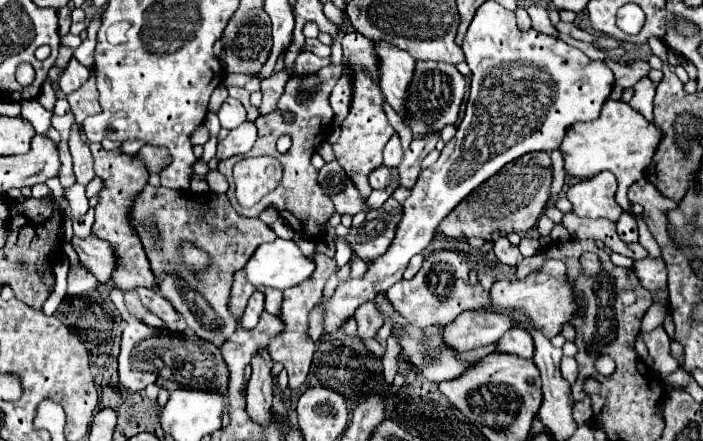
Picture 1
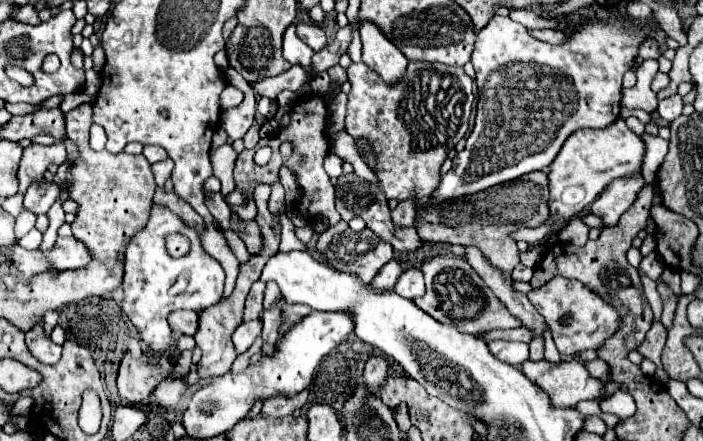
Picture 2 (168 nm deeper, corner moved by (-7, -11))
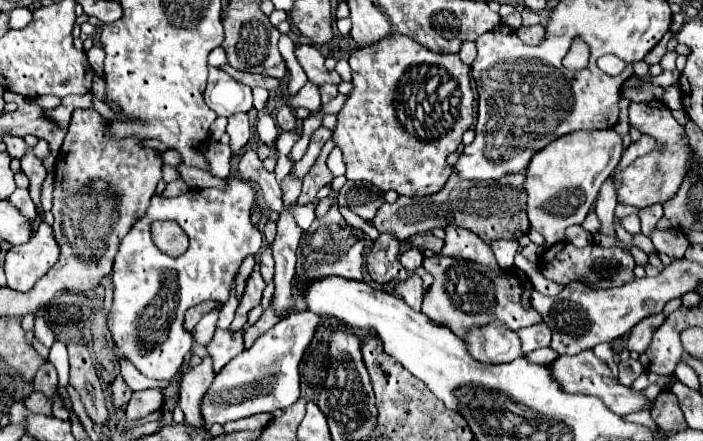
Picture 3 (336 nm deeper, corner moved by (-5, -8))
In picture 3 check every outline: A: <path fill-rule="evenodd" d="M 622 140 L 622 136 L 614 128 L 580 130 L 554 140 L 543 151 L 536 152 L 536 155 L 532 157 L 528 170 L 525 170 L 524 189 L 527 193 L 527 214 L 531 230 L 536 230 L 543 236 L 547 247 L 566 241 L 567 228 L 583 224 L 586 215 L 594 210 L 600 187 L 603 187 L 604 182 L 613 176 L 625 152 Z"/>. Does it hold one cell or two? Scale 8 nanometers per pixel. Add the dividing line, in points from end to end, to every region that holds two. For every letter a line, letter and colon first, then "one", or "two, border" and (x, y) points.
A: one

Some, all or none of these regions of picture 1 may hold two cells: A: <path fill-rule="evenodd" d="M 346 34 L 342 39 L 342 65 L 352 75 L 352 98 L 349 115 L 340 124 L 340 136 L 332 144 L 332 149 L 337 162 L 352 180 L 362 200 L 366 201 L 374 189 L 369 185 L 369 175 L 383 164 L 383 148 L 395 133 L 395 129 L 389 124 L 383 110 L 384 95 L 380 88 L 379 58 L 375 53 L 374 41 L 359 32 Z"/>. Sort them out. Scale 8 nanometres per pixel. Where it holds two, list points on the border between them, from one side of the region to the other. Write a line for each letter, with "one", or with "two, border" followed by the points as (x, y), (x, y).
A: one

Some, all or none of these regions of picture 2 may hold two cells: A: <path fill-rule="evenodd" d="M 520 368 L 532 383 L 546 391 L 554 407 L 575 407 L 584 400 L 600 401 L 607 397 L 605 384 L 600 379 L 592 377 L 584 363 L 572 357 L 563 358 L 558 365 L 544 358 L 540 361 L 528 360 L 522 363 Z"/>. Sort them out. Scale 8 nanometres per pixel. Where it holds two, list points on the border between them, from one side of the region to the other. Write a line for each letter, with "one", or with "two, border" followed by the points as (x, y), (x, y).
A: one

